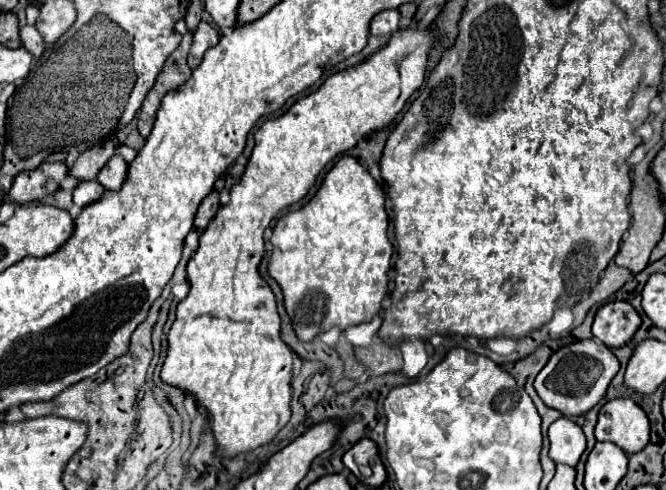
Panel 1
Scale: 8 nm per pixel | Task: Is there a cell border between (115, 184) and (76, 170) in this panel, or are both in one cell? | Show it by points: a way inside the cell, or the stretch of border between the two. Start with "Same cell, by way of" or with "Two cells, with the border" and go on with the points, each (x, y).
Two cells, with the border (96, 178), (97, 174), (101, 171), (101, 168), (104, 168), (105, 164), (107, 164), (107, 162), (109, 162), (109, 160), (116, 153)

